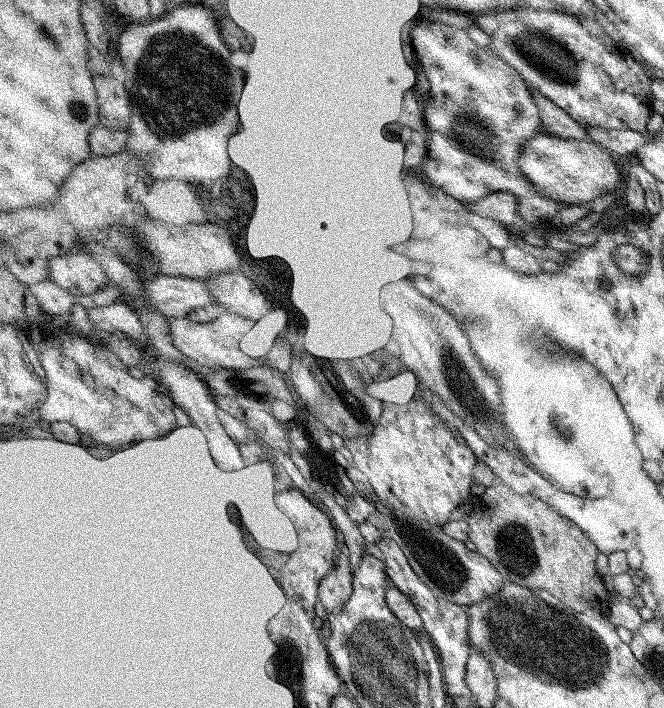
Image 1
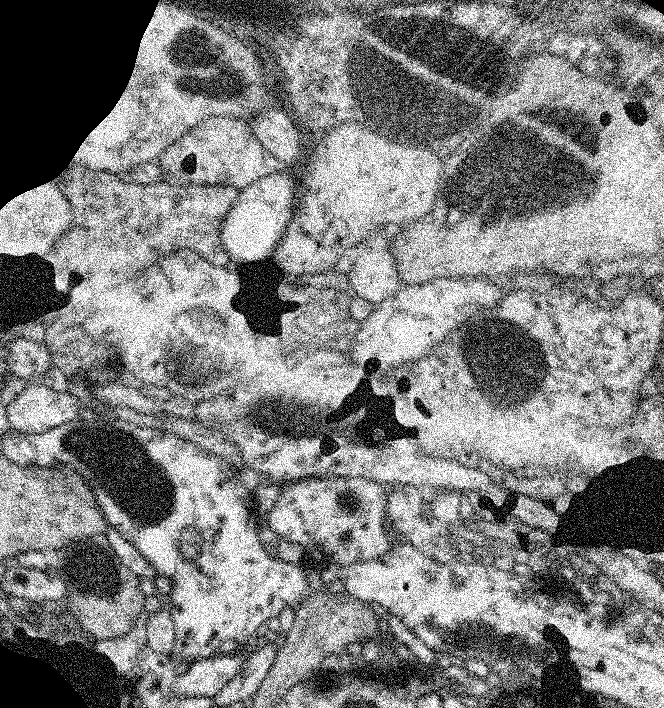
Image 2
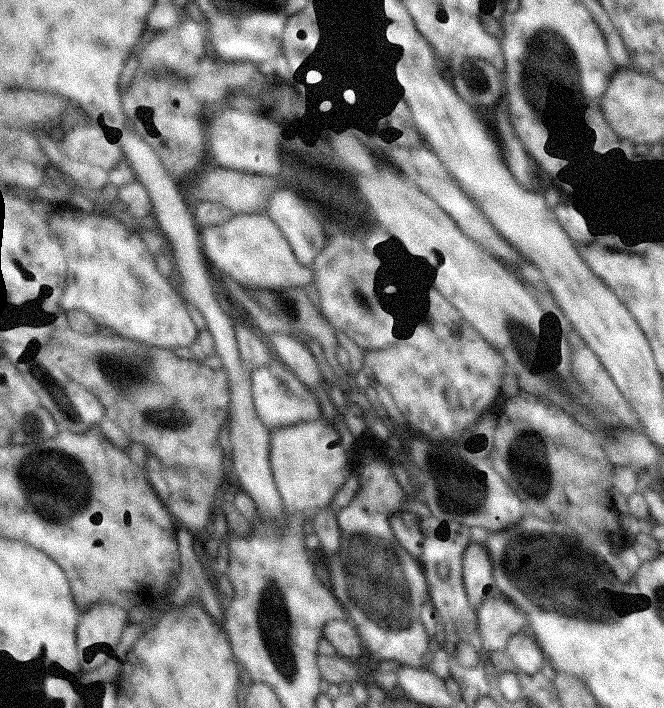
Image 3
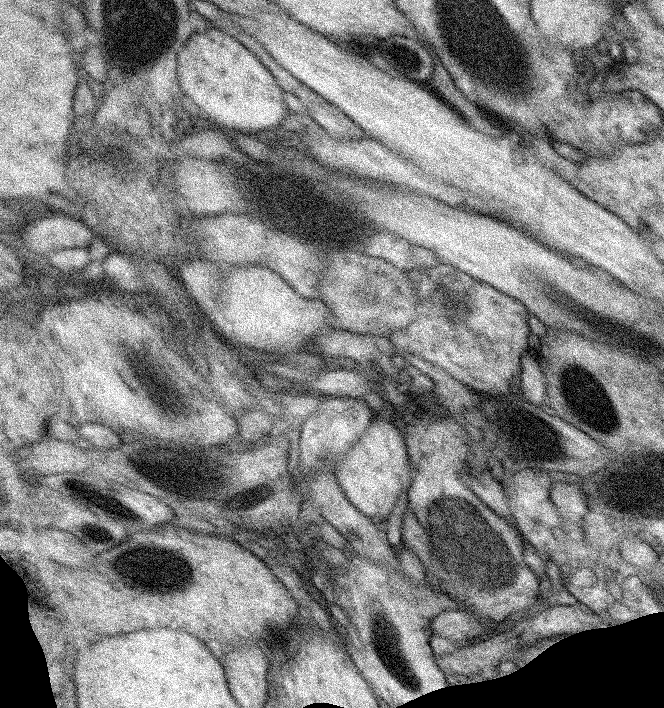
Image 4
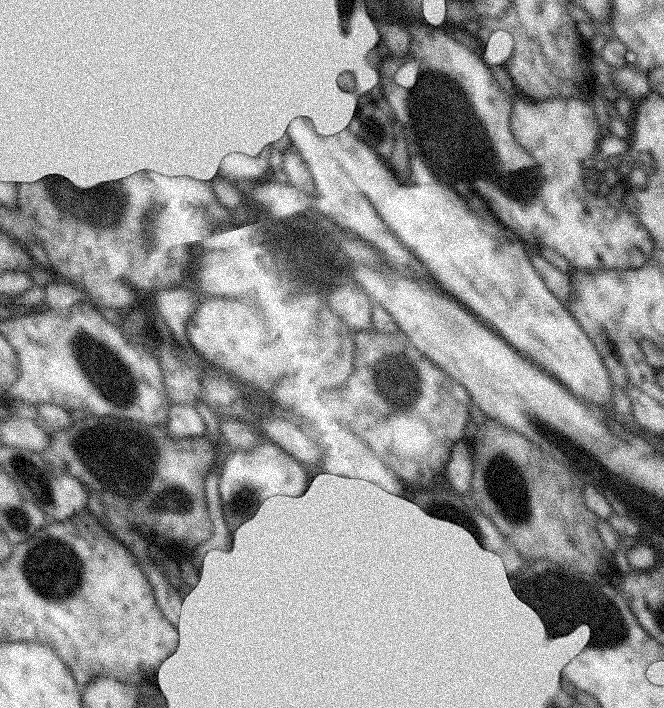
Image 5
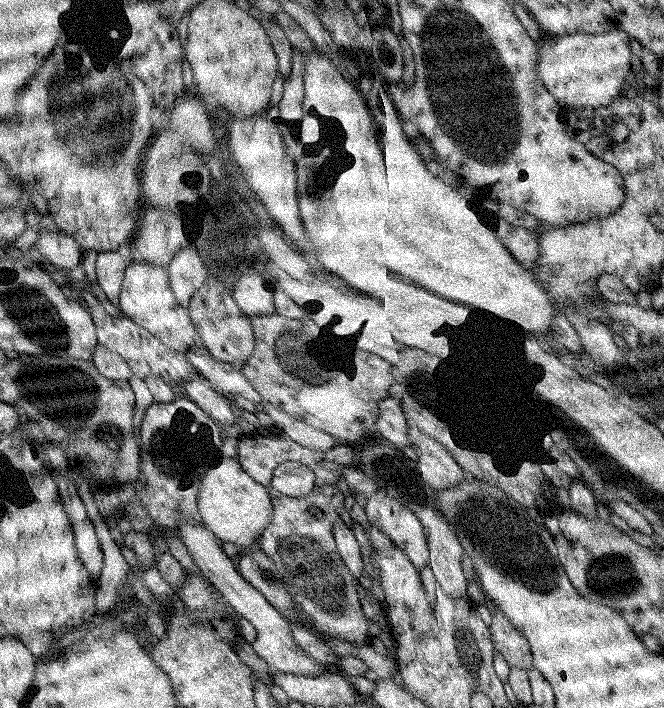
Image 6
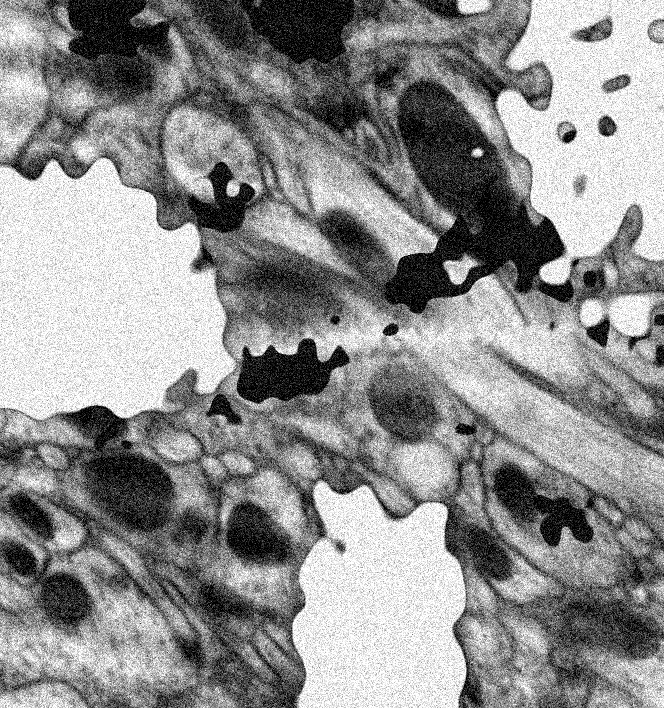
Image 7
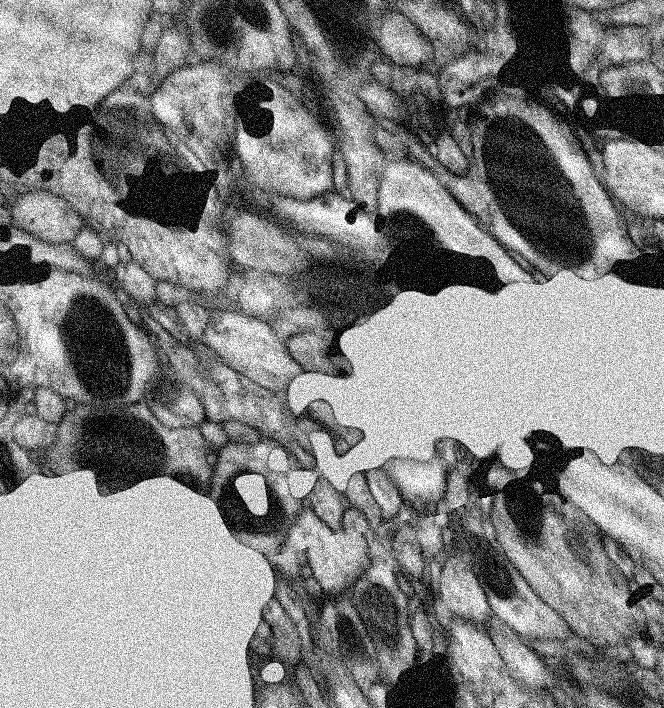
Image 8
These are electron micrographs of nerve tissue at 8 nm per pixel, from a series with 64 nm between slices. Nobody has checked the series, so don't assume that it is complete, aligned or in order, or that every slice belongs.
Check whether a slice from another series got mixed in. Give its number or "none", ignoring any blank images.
2

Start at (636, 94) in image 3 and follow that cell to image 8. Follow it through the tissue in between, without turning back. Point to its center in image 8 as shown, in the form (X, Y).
(651, 179)

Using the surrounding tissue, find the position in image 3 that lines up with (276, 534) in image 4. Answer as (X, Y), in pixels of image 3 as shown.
(187, 475)

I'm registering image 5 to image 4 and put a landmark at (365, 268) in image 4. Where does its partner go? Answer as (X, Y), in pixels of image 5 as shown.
(317, 314)

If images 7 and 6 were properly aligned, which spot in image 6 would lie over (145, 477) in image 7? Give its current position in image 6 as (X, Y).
(79, 383)

